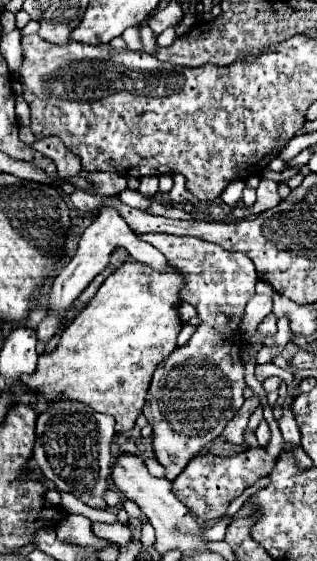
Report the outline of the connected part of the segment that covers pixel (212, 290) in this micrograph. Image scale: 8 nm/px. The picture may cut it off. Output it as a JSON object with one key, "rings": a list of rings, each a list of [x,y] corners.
{"rings":[[[137,233],[137,237],[157,247],[167,257],[169,265],[175,271],[181,271],[181,277],[185,279],[185,287],[181,289],[181,301],[193,303],[197,307],[199,317],[203,319],[201,325],[197,327],[197,333],[189,339],[189,343],[177,347],[165,361],[157,365],[143,409],[143,415],[153,427],[155,457],[165,467],[165,477],[169,481],[175,481],[177,475],[185,469],[185,465],[223,433],[227,421],[235,417],[235,413],[245,401],[243,397],[245,367],[241,361],[243,335],[239,333],[239,323],[247,301],[255,295],[255,283],[259,281],[259,277],[251,259],[245,257],[243,253],[233,253],[233,251],[225,251],[225,275],[217,275],[217,245],[197,237],[175,237],[167,233],[145,233],[145,235]]]}

